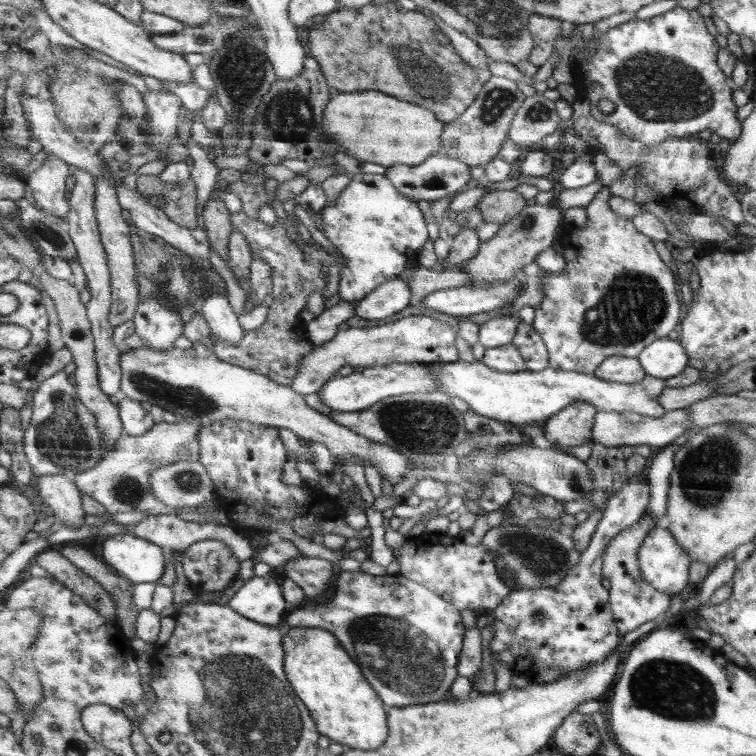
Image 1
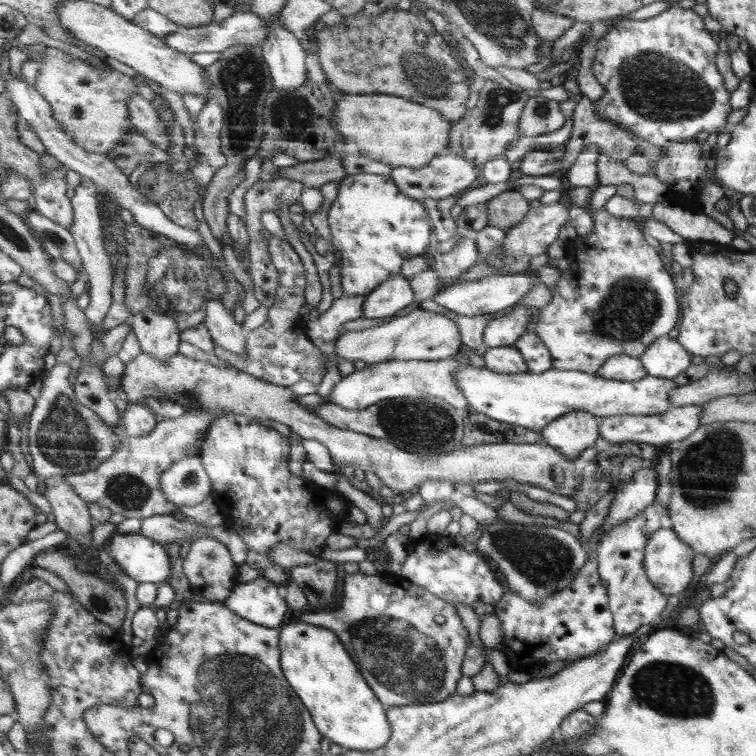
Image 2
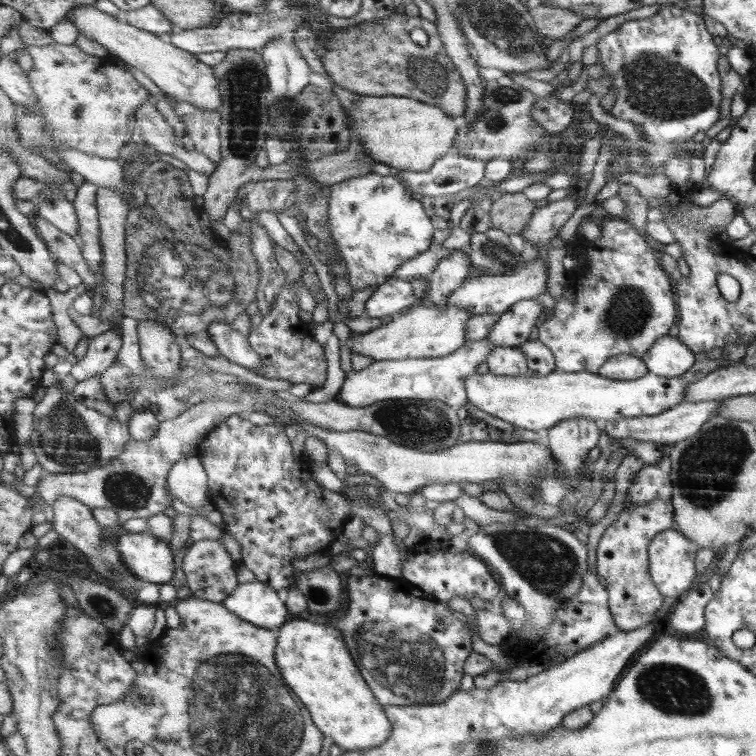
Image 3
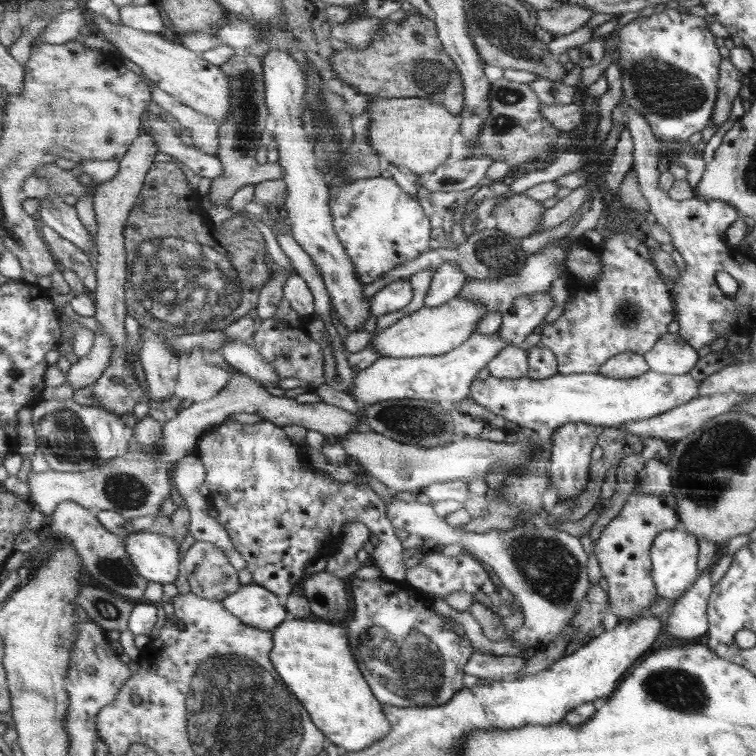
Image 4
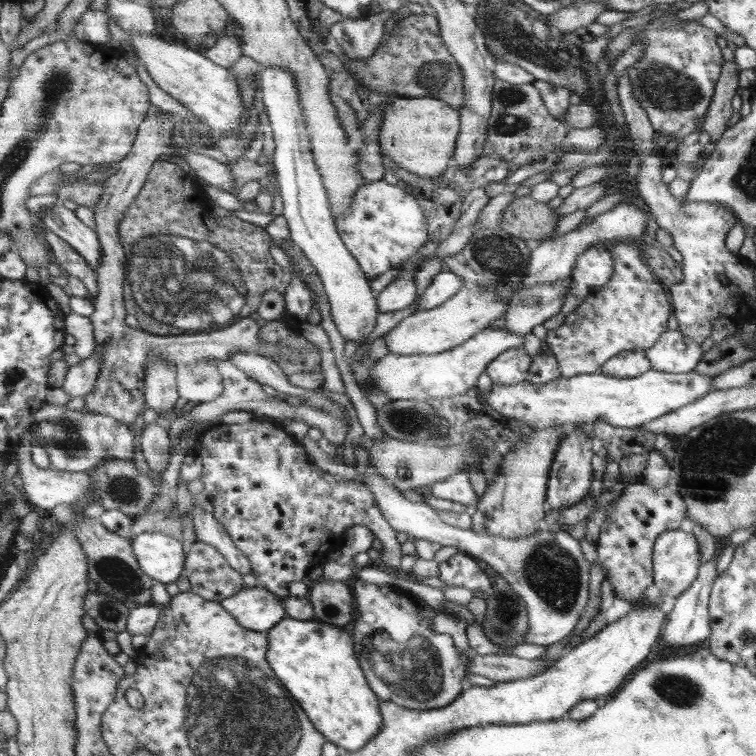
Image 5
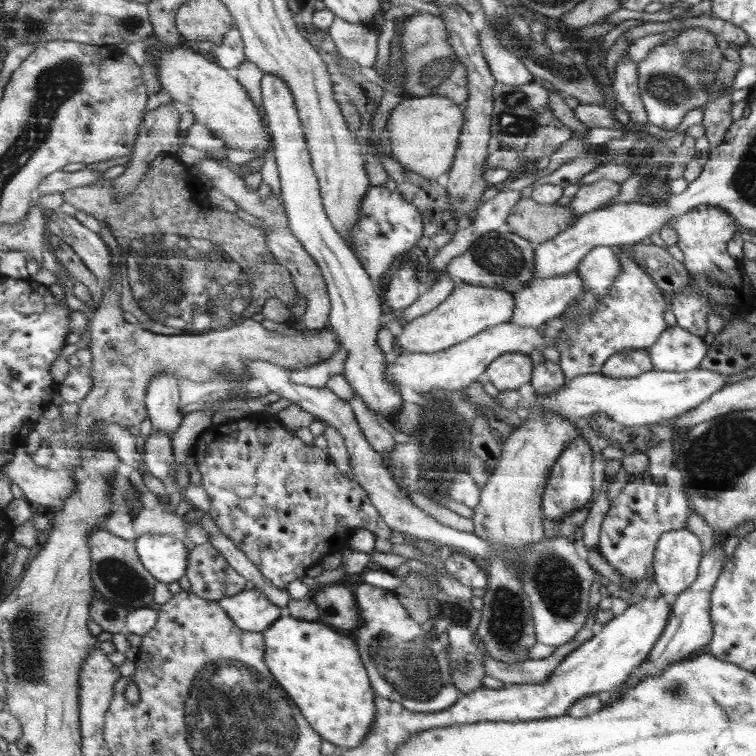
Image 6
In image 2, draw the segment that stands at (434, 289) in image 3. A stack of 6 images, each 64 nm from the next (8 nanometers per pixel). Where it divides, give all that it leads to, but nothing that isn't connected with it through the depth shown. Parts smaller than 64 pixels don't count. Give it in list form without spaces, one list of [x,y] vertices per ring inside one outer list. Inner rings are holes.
[[[474,234],[460,238],[449,252],[435,254],[433,270],[440,280],[437,294],[458,284],[460,276],[477,263],[477,258],[478,250]]]

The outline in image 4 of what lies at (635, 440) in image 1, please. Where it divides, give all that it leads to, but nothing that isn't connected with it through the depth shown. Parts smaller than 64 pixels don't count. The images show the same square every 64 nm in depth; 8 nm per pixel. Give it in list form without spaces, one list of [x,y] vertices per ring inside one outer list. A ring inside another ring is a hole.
[[[730,390],[726,393],[716,393],[706,397],[699,396],[694,400],[686,402],[686,404],[682,404],[669,410],[669,412],[658,414],[658,417],[646,418],[646,420],[638,420],[636,422],[626,422],[620,426],[612,427],[616,427],[616,429],[620,429],[622,431],[628,431],[630,434],[637,435],[640,439],[644,439],[646,441],[650,437],[656,437],[670,440],[670,442],[674,444],[676,440],[679,441],[684,437],[690,436],[690,434],[696,431],[696,429],[700,429],[705,422],[710,421],[712,418],[726,412],[729,413],[736,404],[746,402],[746,398],[752,398],[752,393],[746,394],[746,392],[734,392]]]

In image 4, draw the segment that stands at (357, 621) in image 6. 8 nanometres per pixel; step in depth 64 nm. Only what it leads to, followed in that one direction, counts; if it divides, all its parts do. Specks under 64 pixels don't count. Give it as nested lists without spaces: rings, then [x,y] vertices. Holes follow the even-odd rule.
[[[324,570],[303,578],[299,586],[308,600],[313,619],[337,624],[351,616],[348,588],[342,579]]]

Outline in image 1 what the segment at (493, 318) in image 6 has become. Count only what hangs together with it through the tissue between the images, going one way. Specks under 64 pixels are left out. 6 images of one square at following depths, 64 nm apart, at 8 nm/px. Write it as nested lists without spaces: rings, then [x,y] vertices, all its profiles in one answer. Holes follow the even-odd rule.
[[[412,314],[372,328],[349,327],[347,330],[338,331],[330,342],[322,346],[314,345],[311,354],[298,366],[297,378],[294,378],[290,386],[298,394],[304,396],[312,394],[322,389],[326,379],[339,374],[338,371],[346,365],[356,369],[365,369],[396,362],[428,364],[456,362],[460,360],[455,348],[456,335],[455,327],[450,327],[448,323],[426,316],[426,314]]]

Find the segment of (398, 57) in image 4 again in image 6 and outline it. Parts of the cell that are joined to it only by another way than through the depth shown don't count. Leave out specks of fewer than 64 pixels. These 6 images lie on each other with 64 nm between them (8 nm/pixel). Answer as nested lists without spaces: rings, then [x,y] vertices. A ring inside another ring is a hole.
[[[426,12],[405,18],[400,34],[400,47],[407,75],[404,94],[410,93],[416,97],[448,97],[454,103],[465,104],[470,97],[466,66],[458,62],[457,55],[454,54],[446,31],[446,22]]]

